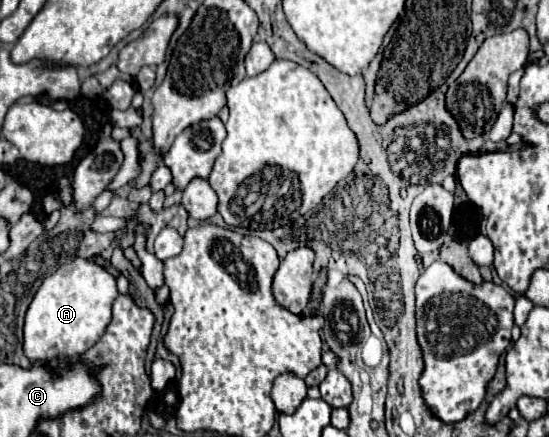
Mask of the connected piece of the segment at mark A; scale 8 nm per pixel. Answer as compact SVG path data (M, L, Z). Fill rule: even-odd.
M73 259L43 279L25 313L23 353L31 361L75 357L93 347L111 323L111 305L117 297L115 277L89 259Z

